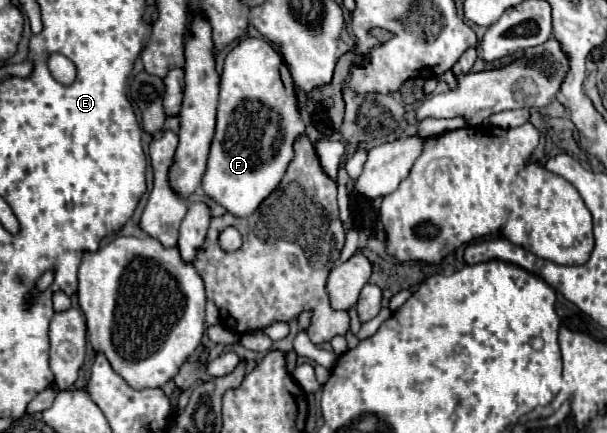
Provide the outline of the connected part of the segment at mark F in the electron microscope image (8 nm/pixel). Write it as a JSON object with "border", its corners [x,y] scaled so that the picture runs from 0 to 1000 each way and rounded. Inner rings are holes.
{"border":[[[432,85],[399,90],[372,127],[362,173],[359,284],[333,413],[336,446],[382,497],[412,497],[458,432],[484,358],[484,312],[494,307],[501,307],[501,279],[468,136]]]}

